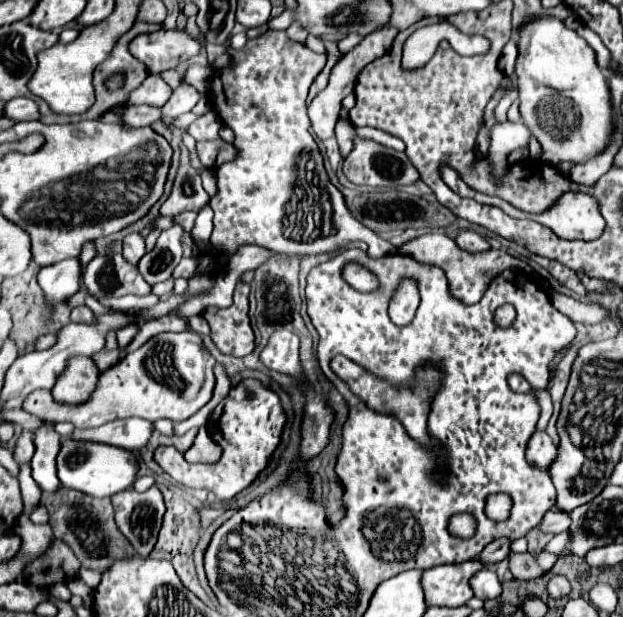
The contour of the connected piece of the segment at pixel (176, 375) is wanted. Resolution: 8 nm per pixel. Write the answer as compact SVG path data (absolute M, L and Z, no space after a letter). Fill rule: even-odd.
M195 331L163 333L151 337L143 347L127 355L117 365L101 371L95 395L91 395L87 403L59 403L51 391L33 391L23 401L21 409L41 419L71 421L77 429L99 427L103 423L127 417L141 417L147 421L183 421L197 413L211 399L215 385L215 375L211 375L213 367L215 359L209 355Z

